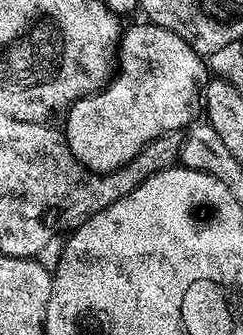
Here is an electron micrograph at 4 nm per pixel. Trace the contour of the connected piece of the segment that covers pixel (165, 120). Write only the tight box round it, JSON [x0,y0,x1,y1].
[65,20,208,174]

